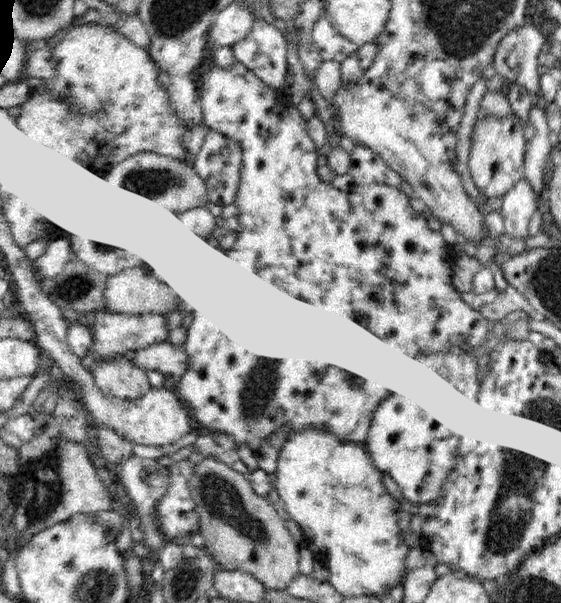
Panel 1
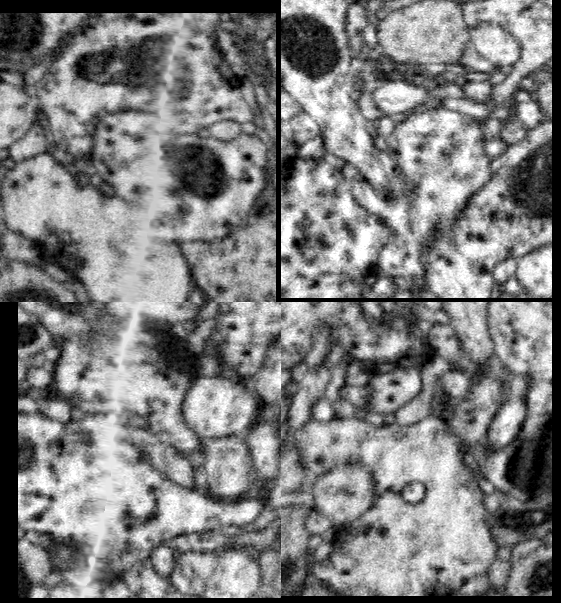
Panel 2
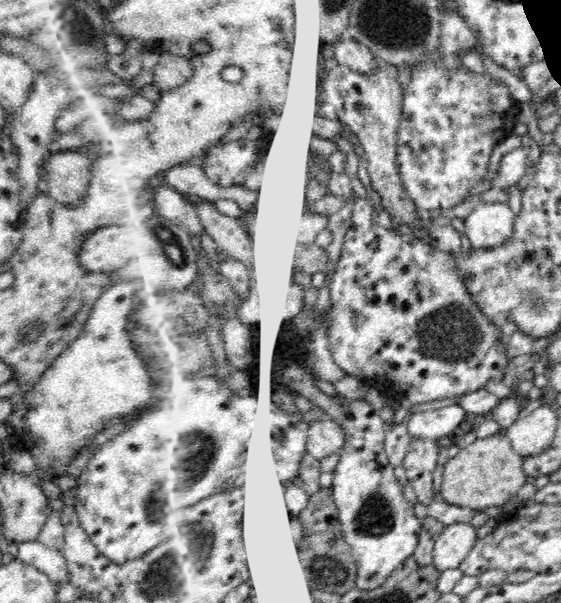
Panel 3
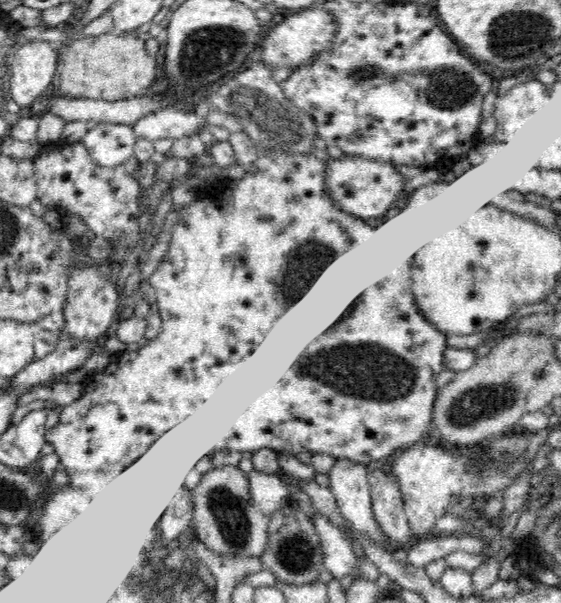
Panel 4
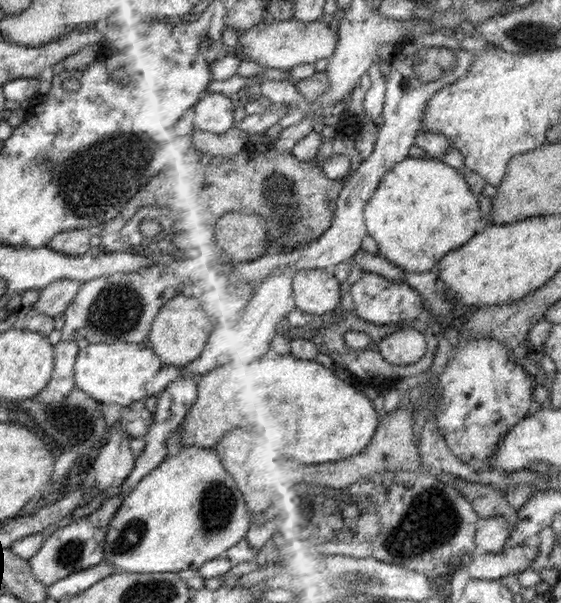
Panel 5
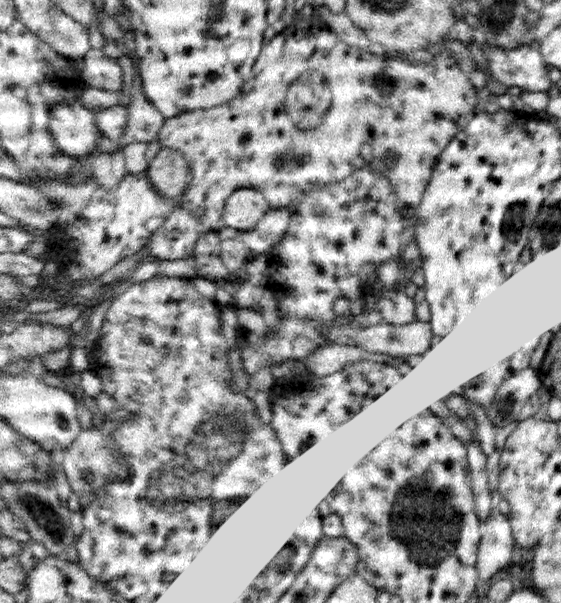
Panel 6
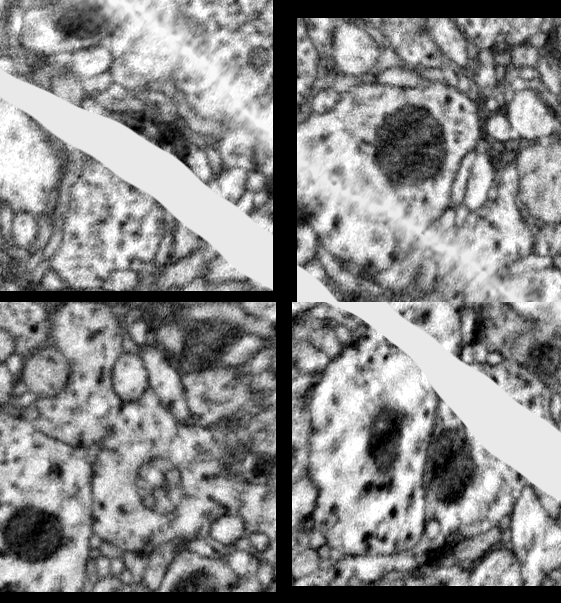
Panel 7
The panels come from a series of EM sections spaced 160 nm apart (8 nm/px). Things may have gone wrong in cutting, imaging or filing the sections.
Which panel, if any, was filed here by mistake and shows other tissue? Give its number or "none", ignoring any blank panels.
5

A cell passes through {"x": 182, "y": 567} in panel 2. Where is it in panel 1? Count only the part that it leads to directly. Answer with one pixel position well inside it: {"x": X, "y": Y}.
{"x": 4, "y": 395}

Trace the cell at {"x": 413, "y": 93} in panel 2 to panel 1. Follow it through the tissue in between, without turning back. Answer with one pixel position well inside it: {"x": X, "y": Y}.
{"x": 517, "y": 207}

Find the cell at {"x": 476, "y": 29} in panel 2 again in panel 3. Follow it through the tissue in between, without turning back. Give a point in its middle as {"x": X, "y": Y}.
{"x": 530, "y": 434}

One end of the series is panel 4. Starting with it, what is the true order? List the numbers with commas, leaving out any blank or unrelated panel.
4, 1, 2, 3, 7, 6

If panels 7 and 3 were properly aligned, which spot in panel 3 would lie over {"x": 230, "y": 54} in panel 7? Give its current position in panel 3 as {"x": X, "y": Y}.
{"x": 422, "y": 178}

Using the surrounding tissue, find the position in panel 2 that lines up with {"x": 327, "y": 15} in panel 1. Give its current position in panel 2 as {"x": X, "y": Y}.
{"x": 537, "y": 320}

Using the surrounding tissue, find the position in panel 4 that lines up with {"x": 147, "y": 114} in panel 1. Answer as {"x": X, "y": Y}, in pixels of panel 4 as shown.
{"x": 163, "y": 544}

